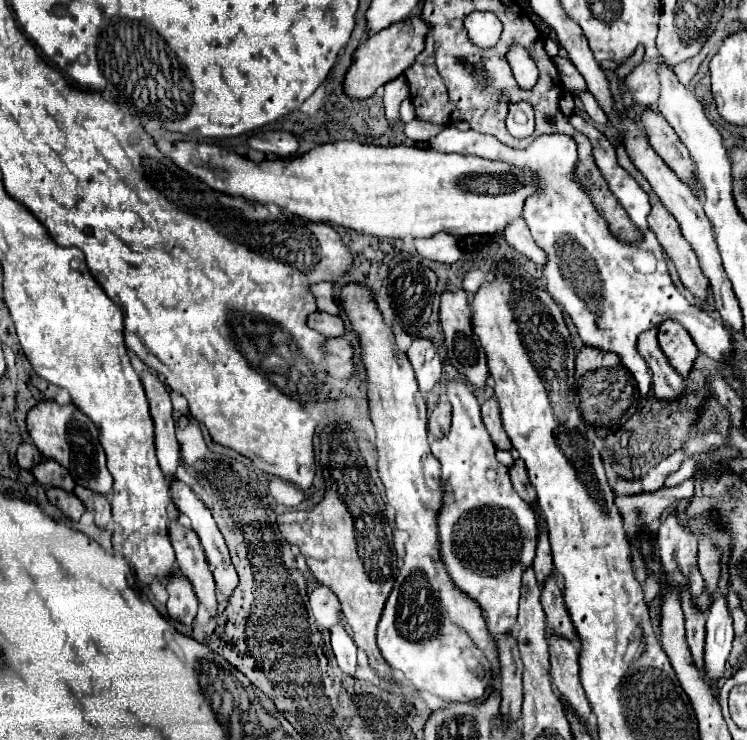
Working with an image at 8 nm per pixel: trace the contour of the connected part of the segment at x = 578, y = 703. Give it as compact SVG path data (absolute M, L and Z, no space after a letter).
M550 636L550 678L554 688L568 700L572 710L580 716L582 722L588 720L592 708L580 684L580 666L578 666L580 650L574 642Z

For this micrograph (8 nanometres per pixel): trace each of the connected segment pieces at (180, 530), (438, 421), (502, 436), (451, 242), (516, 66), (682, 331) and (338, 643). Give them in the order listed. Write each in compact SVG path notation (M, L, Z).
M178 520L170 522L170 542L176 552L176 566L178 570L188 576L194 586L198 600L210 610L216 612L216 584L212 584L212 570L204 560L204 550L200 548L200 540L192 528L186 528Z
M440 400L436 408L428 416L428 434L432 438L442 438L450 428L450 404L446 400Z
M494 398L486 400L482 404L482 422L488 430L488 434L492 436L492 442L496 444L496 448L502 448L502 450L510 450L512 444L502 428L502 420L500 420L500 410L498 410L498 402Z
M440 232L440 234L424 238L424 240L414 240L414 246L416 246L416 252L422 252L424 258L434 260L434 262L448 262L450 264L462 256L456 238L452 238L446 232Z
M512 46L508 52L508 62L512 66L514 78L522 88L532 88L538 80L538 70L536 64L530 60L528 52L520 46Z
M664 320L664 324L658 326L658 342L664 350L668 362L682 374L688 376L694 358L698 354L696 344L692 342L690 334L682 324L676 324L674 320Z
M340 624L330 626L330 636L332 636L332 650L338 660L338 666L346 674L352 676L356 670L356 644L354 644L354 640L346 632L346 628Z

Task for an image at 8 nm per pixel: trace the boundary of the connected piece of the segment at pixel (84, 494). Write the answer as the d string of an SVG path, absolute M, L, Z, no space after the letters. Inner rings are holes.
M76 484L74 494L84 502L86 510L90 510L94 514L94 520L100 528L108 528L110 526L110 502L106 496L100 496L98 492L88 492L88 488Z

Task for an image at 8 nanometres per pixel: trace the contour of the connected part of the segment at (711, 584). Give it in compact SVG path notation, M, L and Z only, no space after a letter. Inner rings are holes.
M700 540L700 544L698 544L698 566L700 566L700 572L706 580L710 594L714 594L716 582L718 582L718 576L720 576L718 560L720 560L720 552L710 542Z

